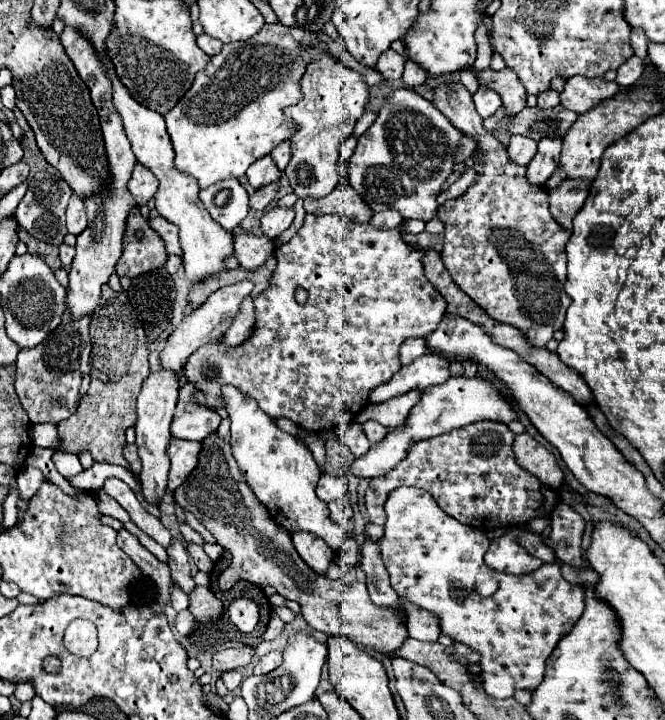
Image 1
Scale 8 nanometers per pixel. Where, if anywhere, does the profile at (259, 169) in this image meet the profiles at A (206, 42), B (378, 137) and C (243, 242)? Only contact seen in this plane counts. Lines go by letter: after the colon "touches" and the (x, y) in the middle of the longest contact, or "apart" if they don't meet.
A: apart
B: apart
C: apart

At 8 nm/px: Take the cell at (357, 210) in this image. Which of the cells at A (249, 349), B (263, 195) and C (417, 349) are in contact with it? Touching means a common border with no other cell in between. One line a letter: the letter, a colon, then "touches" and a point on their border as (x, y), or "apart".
A: touches (338, 214)
B: apart
C: apart

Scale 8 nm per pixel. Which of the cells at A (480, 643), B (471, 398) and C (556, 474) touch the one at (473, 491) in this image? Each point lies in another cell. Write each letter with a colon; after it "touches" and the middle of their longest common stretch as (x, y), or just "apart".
A: touches (436, 504)
B: touches (437, 436)
C: touches (528, 470)

